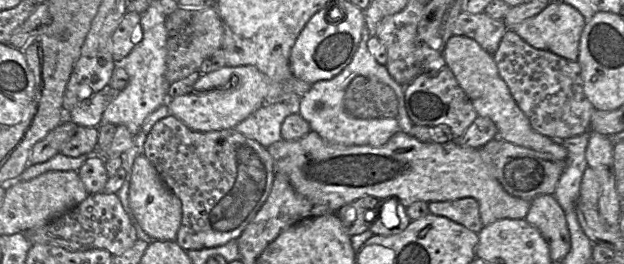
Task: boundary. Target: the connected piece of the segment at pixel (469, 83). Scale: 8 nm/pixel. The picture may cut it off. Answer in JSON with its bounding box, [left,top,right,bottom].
[442,35,567,160]

